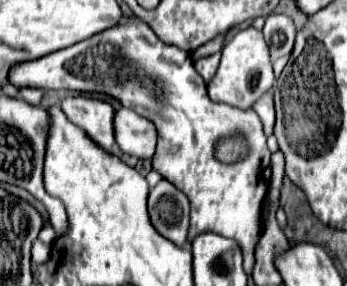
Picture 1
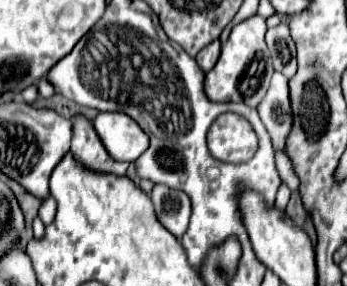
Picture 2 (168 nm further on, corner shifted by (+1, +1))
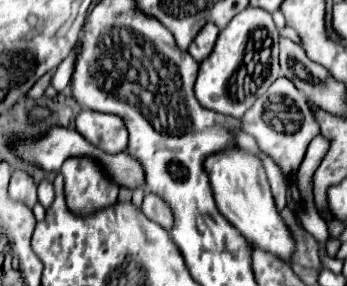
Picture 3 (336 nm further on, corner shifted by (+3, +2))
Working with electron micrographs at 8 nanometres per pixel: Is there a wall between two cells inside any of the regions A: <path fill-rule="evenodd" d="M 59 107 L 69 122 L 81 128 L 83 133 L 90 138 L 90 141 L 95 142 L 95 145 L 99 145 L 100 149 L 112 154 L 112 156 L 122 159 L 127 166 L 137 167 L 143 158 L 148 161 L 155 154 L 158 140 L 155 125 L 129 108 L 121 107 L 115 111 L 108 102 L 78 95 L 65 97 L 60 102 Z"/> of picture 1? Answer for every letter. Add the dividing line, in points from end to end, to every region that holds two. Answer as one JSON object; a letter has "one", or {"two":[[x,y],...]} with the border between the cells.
{"A":{"two":[[115,111],[112,124],[116,144],[125,153],[134,155],[140,160]]}}

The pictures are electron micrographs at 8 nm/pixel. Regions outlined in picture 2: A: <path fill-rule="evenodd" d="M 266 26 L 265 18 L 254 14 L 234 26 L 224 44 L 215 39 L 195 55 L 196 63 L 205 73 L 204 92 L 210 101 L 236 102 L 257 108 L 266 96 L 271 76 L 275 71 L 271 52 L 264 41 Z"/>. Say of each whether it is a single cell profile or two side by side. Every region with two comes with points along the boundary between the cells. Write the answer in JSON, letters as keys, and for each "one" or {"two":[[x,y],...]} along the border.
{"A":{"two":[[221,44],[219,56],[215,64],[205,73]]}}

